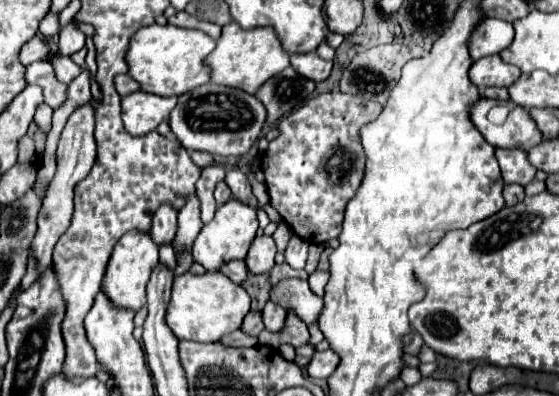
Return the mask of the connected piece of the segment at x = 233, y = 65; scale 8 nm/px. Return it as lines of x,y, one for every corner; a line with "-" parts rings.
231,22
231,24
223,26
217,46
205,58
205,64
211,70
213,84
239,88
247,94
255,94
265,80
269,80
271,76
279,74
281,70
285,70
289,66
289,56
283,52
273,28
243,30
243,28
239,28
239,24

